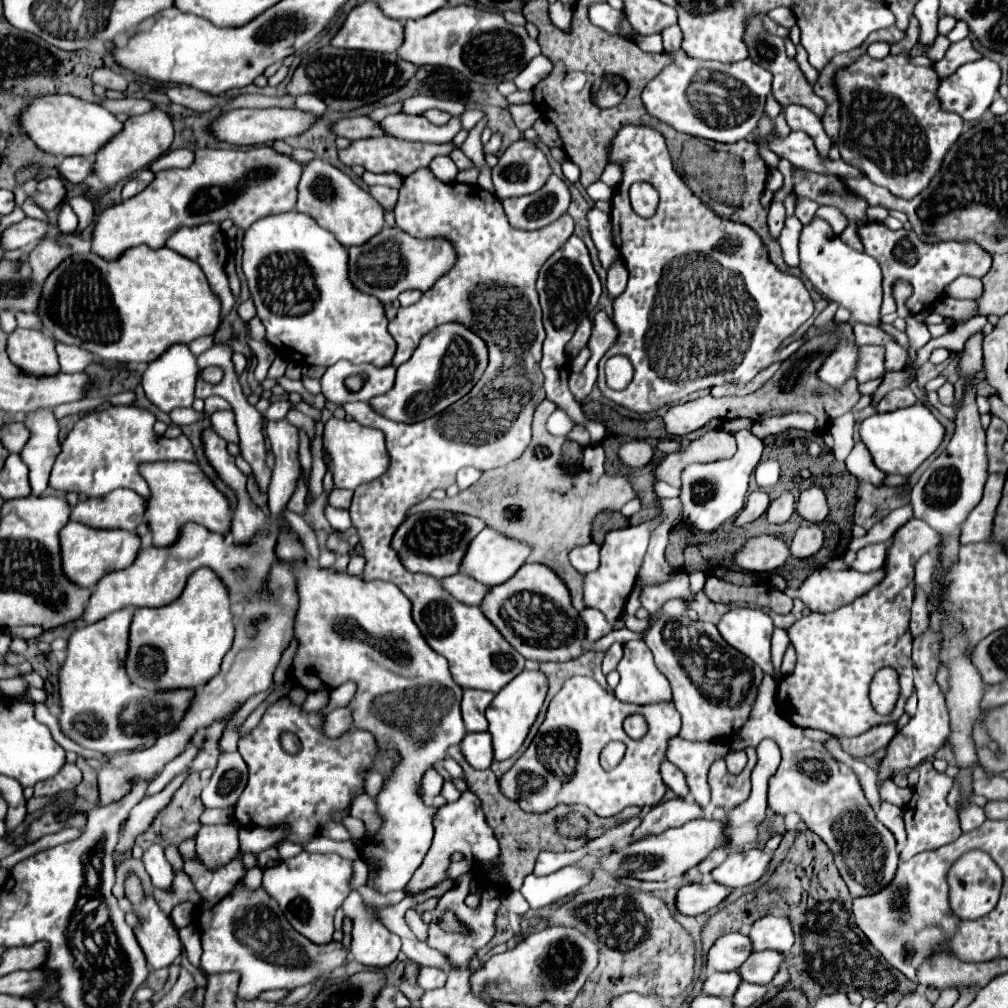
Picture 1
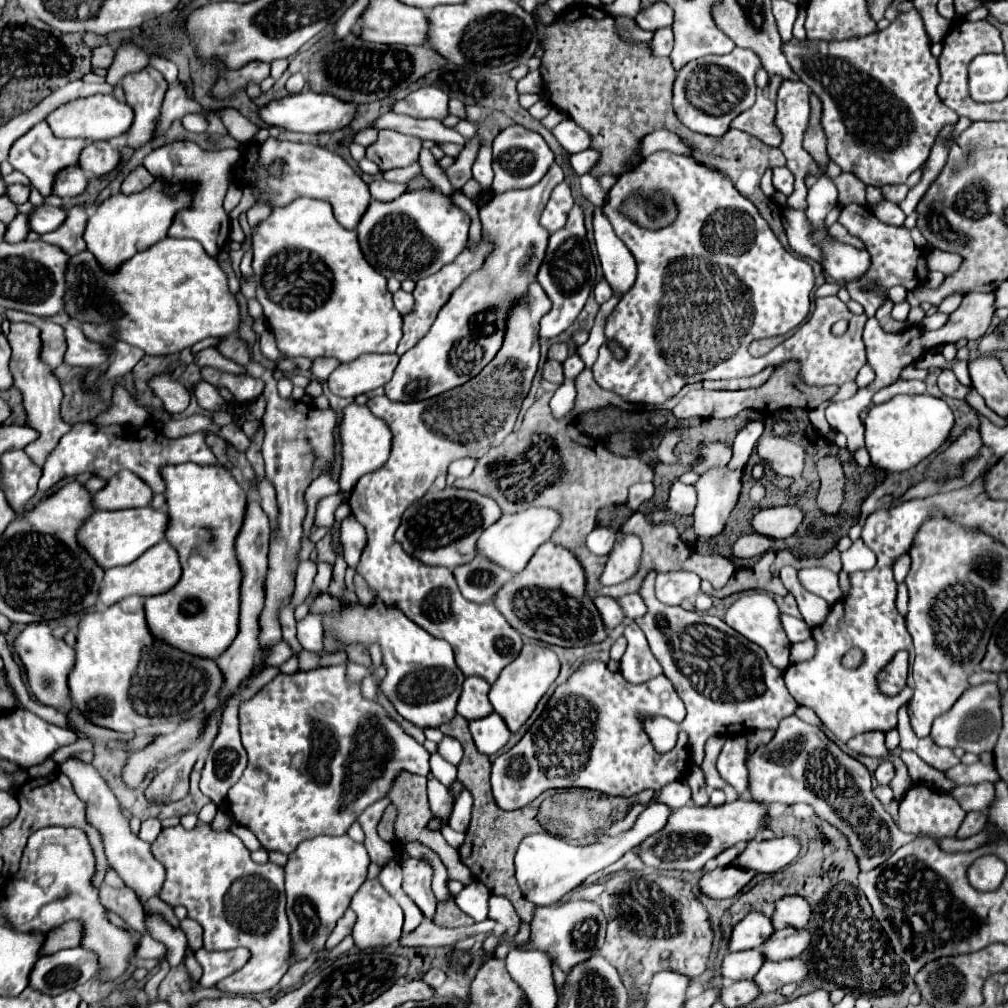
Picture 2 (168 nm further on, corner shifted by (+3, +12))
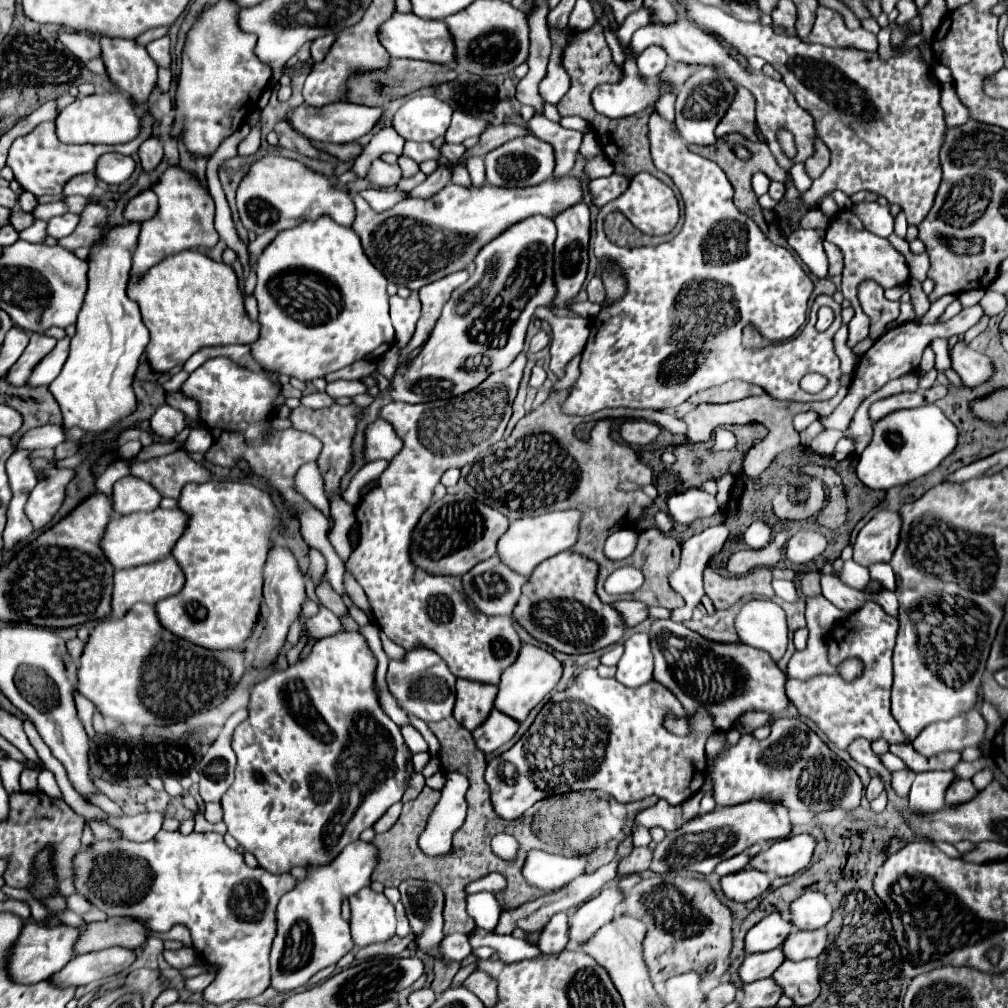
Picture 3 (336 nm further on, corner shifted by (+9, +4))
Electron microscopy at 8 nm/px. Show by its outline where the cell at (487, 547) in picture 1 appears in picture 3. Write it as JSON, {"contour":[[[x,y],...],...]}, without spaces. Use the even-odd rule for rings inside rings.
{"contour":[[[563,510],[563,512],[547,512],[533,518],[519,518],[513,520],[507,528],[507,532],[499,538],[497,544],[497,556],[503,560],[513,572],[519,572],[523,576],[529,576],[537,564],[543,560],[571,548],[577,540],[577,526],[579,526],[581,514],[575,510]]]}

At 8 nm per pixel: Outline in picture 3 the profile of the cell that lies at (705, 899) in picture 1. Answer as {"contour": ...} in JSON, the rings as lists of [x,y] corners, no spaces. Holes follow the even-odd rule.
{"contour":[[[745,868],[735,874],[727,874],[721,878],[723,894],[733,902],[749,902],[763,894],[771,884],[771,878],[753,868]]]}

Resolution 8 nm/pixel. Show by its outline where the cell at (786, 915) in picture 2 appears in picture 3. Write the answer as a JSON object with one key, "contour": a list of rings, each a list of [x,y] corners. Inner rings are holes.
{"contour":[[[807,892],[789,906],[791,924],[797,930],[815,930],[831,920],[833,906],[821,892]]]}

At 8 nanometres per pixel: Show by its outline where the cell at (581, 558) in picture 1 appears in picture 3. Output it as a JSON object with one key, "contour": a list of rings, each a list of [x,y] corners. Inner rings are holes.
{"contour":[[[621,528],[605,540],[603,552],[611,560],[623,560],[635,550],[635,544],[637,544],[637,530]]]}

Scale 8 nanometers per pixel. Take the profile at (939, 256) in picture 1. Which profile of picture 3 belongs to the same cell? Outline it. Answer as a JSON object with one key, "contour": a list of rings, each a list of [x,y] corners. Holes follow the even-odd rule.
{"contour":[[[843,210],[839,214],[833,216],[829,228],[827,228],[827,236],[825,240],[837,244],[845,256],[845,270],[843,270],[843,282],[841,282],[841,292],[843,296],[851,302],[855,316],[849,322],[849,346],[855,346],[859,340],[867,338],[869,334],[869,318],[865,316],[865,312],[861,310],[859,302],[857,302],[857,284],[865,278],[873,278],[877,284],[881,284],[883,288],[893,288],[893,286],[901,286],[909,280],[909,268],[905,262],[905,256],[901,252],[897,252],[889,240],[879,238],[875,234],[871,234],[861,222],[859,218],[851,212],[851,210]]]}

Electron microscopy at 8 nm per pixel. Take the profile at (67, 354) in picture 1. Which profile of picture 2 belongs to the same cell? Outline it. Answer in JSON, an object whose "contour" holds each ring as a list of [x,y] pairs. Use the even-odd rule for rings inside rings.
{"contour":[[[45,322],[41,326],[41,362],[45,362],[51,368],[57,368],[63,364],[67,342],[63,336],[63,328],[53,322]]]}

